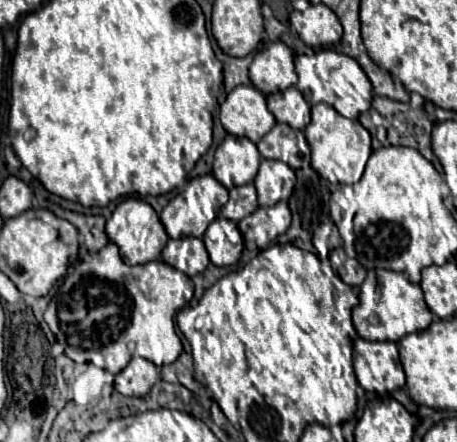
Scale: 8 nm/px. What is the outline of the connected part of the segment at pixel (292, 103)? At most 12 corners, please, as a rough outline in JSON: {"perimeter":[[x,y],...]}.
{"perimeter":[[295,86],[267,96],[277,122],[303,130],[311,108]]}

